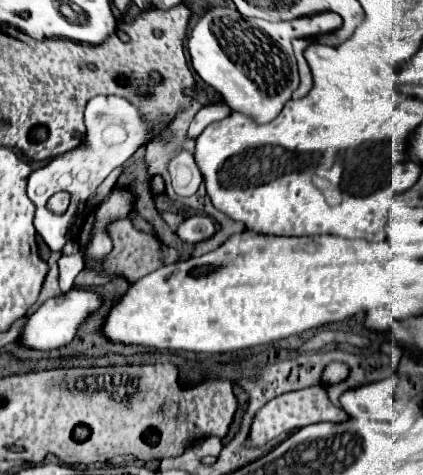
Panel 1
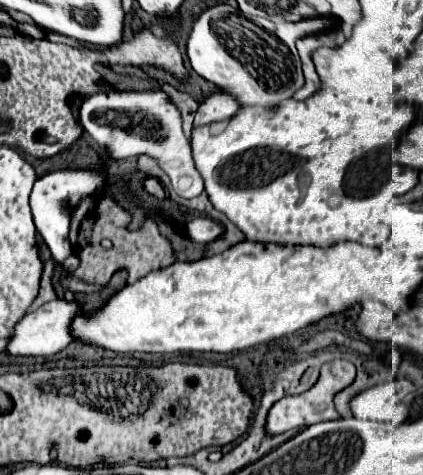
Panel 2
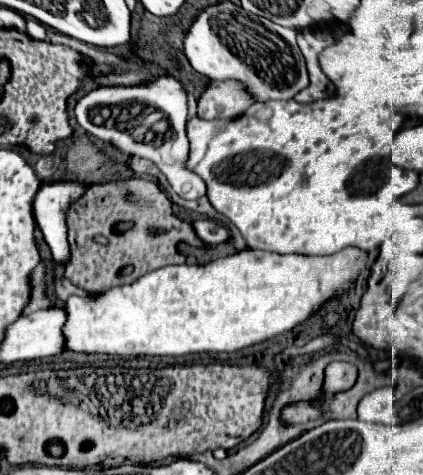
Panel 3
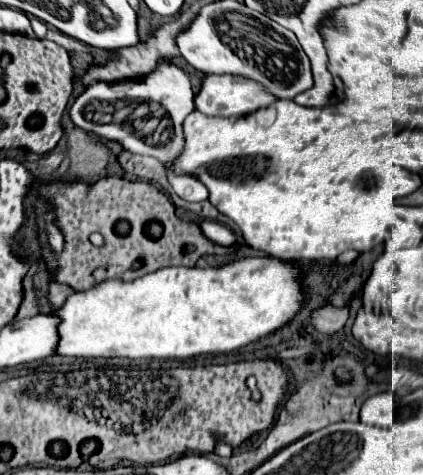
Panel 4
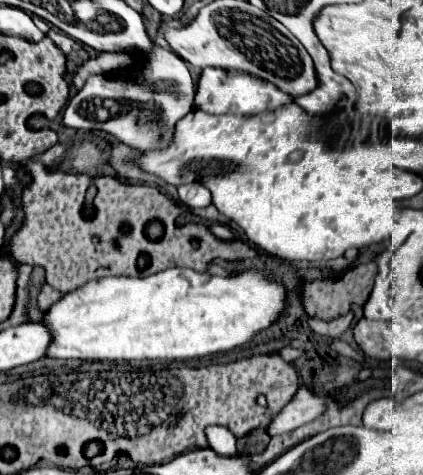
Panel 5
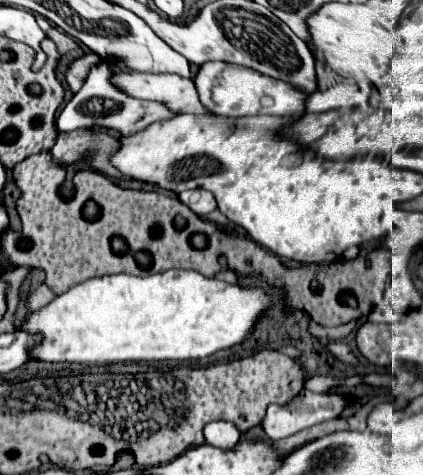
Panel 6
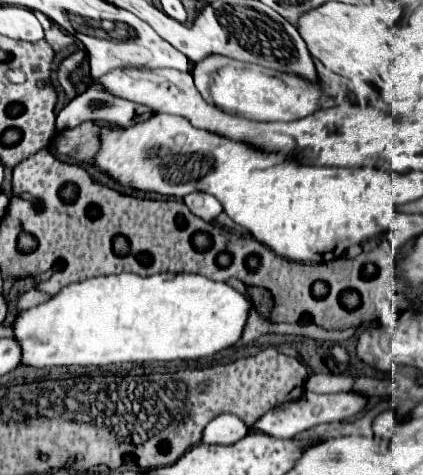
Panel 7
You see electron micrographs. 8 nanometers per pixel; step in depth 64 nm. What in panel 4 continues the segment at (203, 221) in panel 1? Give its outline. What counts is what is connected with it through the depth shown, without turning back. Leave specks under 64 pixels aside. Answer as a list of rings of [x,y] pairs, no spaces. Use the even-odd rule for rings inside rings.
[[[204,220],[204,222],[200,224],[200,228],[202,228],[202,232],[204,232],[212,242],[216,242],[216,244],[220,244],[220,246],[232,246],[232,244],[236,244],[234,232],[232,232],[230,228],[226,228],[224,224],[220,224],[220,222]]]

